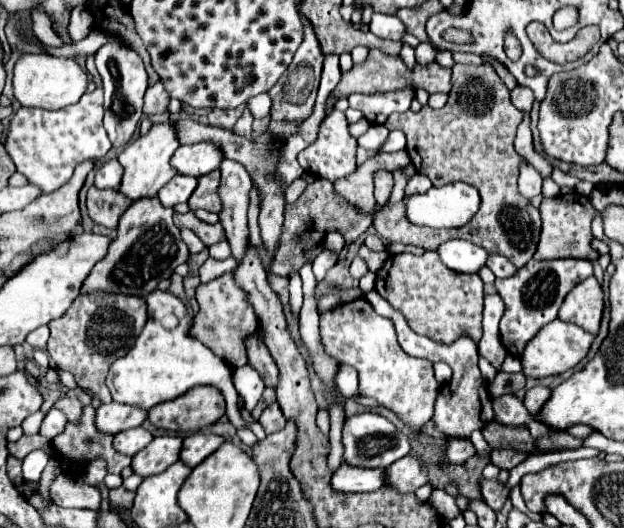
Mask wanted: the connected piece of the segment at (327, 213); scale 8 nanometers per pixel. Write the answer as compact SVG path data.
M318 178L314 184L310 184L304 194L294 202L286 204L284 214L284 226L278 242L278 254L274 254L274 274L288 278L292 270L298 270L306 262L306 252L316 244L322 242L328 230L340 230L346 238L346 242L354 242L360 234L368 230L372 224L374 212L360 212L356 206L352 206L346 198L342 198L338 192L334 192L332 184L324 178Z

